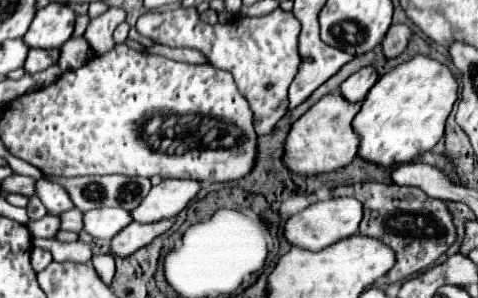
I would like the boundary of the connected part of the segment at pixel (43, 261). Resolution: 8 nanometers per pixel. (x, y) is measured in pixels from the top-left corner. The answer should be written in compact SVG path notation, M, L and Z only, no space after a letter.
M34 248L32 254L30 254L30 260L32 260L32 268L36 272L44 270L50 262L52 262L52 254L48 250L42 250L42 248Z

